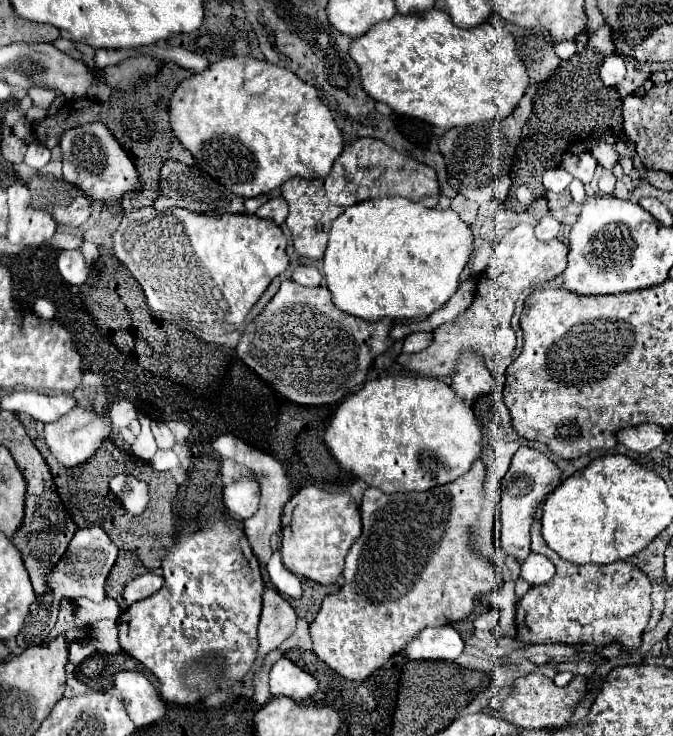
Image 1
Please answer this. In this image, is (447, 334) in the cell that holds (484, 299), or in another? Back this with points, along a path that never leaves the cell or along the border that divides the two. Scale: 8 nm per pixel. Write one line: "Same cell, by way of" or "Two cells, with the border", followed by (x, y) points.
Same cell, by way of (474, 320)

